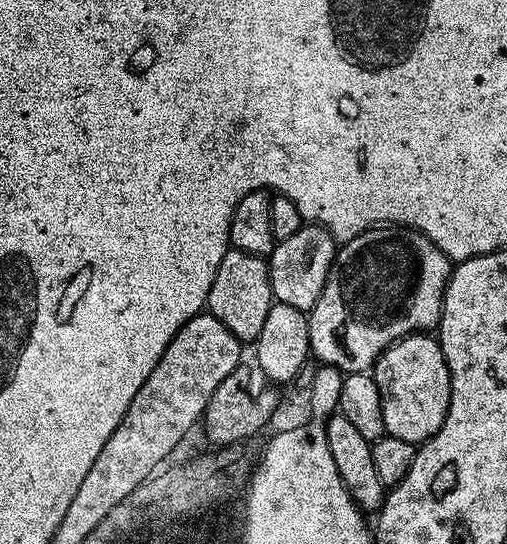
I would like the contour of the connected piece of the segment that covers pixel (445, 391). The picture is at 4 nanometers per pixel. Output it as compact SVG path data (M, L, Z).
M431 334L408 335L386 348L376 361L374 378L378 385L378 393L382 397L384 429L387 434L419 445L434 433L438 433L450 405L450 373L439 342Z

